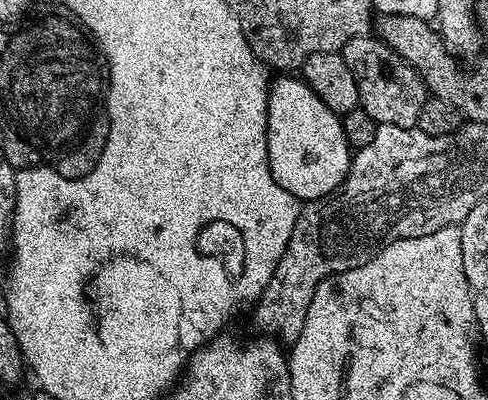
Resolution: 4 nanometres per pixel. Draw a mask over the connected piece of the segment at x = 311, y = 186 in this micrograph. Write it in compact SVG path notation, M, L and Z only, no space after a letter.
M281 76L269 88L267 100L267 160L271 176L302 203L313 202L337 190L345 181L351 147L339 115L331 112L297 76Z

